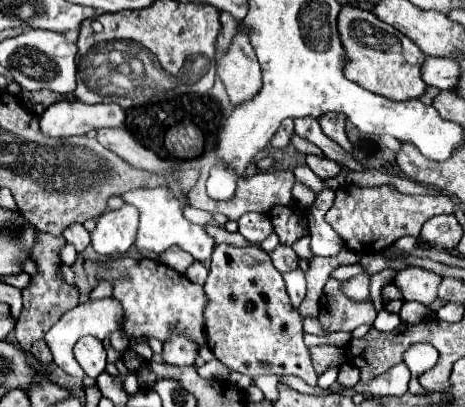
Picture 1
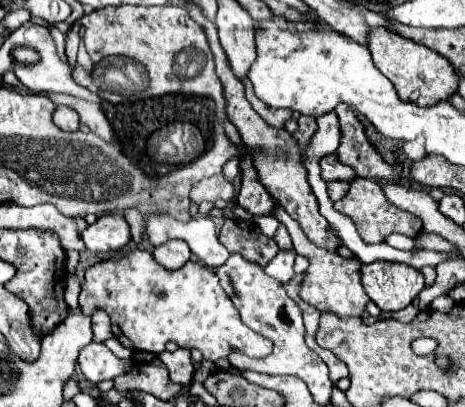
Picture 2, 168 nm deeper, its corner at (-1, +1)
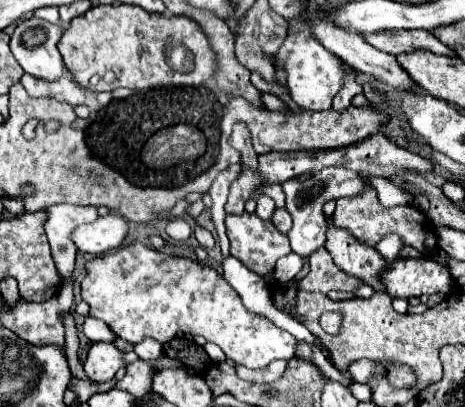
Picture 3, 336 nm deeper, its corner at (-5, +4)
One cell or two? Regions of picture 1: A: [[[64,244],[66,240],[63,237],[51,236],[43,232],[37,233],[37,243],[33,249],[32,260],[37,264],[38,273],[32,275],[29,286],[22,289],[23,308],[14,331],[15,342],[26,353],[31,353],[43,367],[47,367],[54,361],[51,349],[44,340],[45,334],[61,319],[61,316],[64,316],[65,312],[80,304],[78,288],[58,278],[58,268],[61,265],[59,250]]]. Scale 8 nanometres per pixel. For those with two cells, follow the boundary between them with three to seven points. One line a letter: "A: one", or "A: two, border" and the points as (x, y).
A: one

